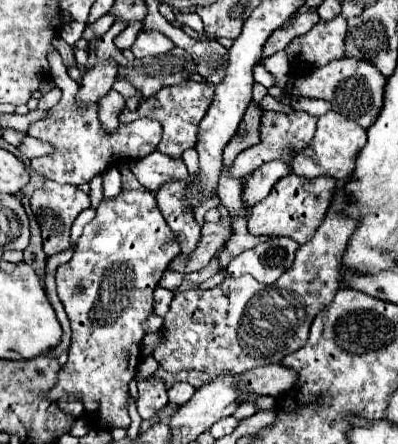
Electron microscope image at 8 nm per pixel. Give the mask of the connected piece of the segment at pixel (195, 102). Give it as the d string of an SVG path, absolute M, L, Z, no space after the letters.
M179 82L177 86L165 86L157 92L153 98L141 98L137 110L129 110L127 106L119 114L119 122L133 122L137 118L155 118L163 126L163 140L159 142L157 150L171 158L181 158L187 148L195 148L197 144L197 130L201 124L201 118L207 114L211 102L213 102L213 84L209 82Z

